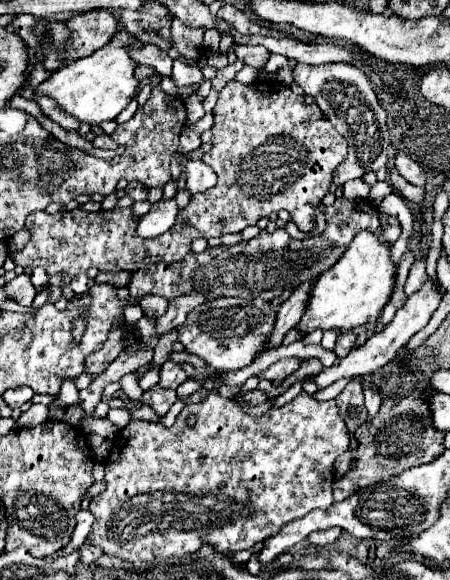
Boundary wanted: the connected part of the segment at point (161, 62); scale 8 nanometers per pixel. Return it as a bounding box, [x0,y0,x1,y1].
[130,44,172,78]

